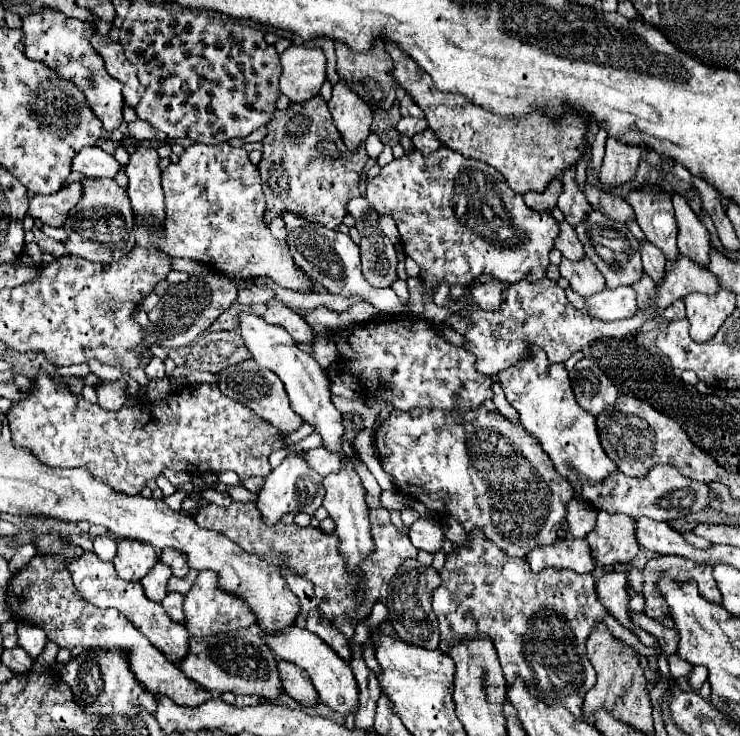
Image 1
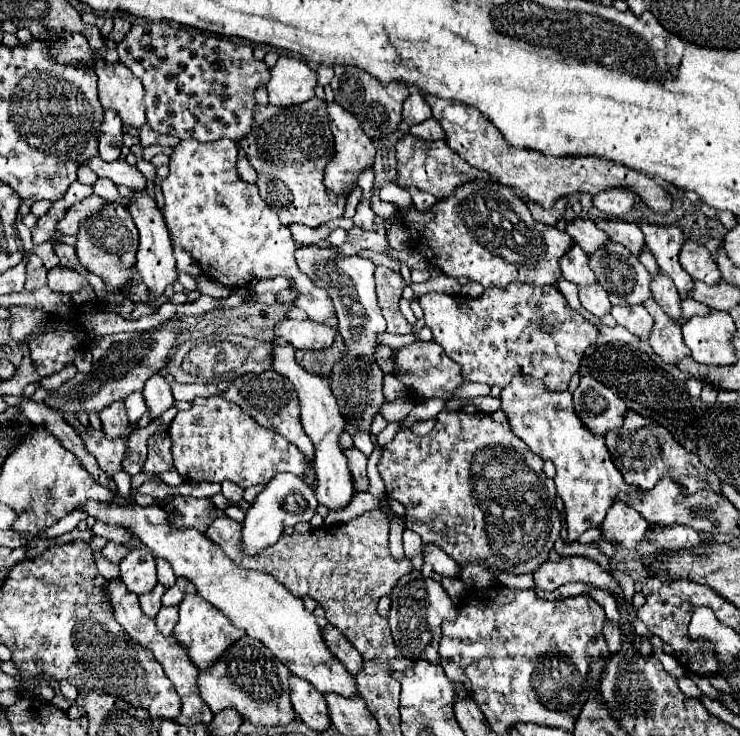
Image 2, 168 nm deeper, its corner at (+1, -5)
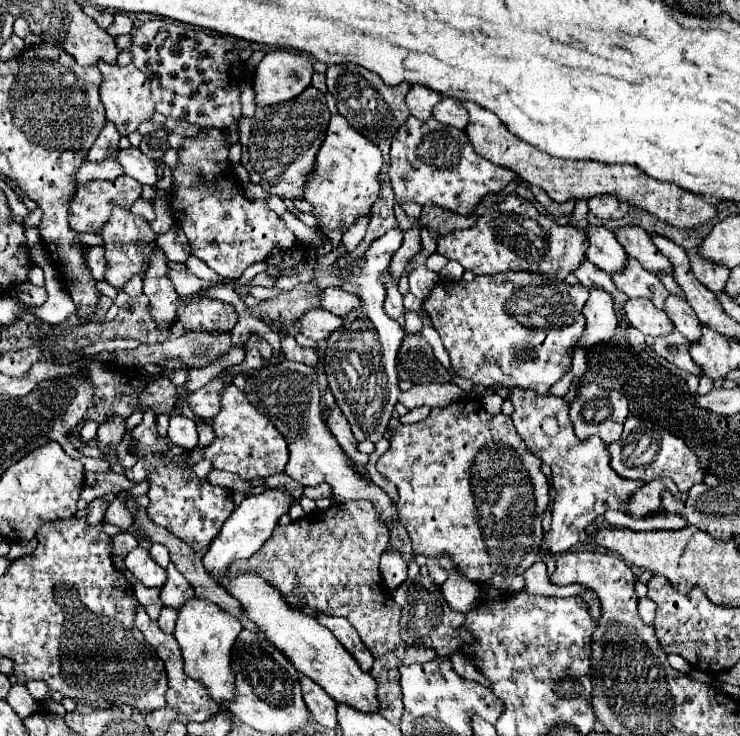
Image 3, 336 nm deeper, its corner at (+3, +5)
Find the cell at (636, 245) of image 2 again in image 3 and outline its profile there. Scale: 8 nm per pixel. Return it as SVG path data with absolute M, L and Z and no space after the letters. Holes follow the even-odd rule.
M623 226L617 230L615 238L619 240L619 244L627 250L627 254L631 258L635 258L639 264L643 264L643 268L647 268L647 272L673 276L671 262L657 250L651 236L647 236L647 232L643 232L643 228Z

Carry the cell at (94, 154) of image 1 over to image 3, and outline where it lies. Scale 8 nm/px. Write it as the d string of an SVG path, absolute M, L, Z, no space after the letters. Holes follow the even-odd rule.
M131 146L127 150L119 150L117 154L121 166L125 168L125 174L135 178L141 184L157 184L159 176L157 176L157 166L151 158L147 158L139 148Z

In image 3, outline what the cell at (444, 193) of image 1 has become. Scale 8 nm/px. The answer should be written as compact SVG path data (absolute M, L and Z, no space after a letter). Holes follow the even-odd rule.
M497 194L487 196L477 208L477 224L469 230L455 230L439 236L437 252L449 260L457 260L473 274L499 274L505 270L525 270L565 280L579 268L587 252L587 234L575 226L559 226L551 218L541 216L539 210L515 194L497 200Z

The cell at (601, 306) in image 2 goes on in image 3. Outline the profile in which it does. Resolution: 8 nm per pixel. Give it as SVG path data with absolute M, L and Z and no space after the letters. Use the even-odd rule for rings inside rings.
M589 288L589 300L585 302L585 330L579 340L575 340L575 348L589 350L597 344L607 344L615 338L617 316L611 304L611 296L599 288Z

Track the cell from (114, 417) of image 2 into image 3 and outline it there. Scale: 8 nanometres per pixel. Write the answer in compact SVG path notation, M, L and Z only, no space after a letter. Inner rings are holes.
M109 420L97 430L97 440L105 446L117 446L125 436L125 420Z

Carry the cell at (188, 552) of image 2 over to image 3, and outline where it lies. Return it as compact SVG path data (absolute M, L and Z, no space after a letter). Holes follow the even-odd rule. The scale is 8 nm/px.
M243 574L237 576L233 582L227 578L221 580L221 584L227 588L231 596L235 596L245 614L263 630L263 634L295 664L297 672L309 676L313 682L317 682L327 694L331 694L337 702L347 704L359 712L377 712L379 700L377 700L377 682L371 674L365 674L355 660L349 656L349 652L335 640L335 636L323 628L315 618L307 614L299 614L299 610L289 608L285 600L275 592L275 588L267 586L267 582L261 576L255 574Z

